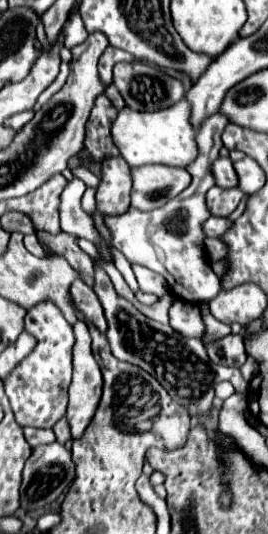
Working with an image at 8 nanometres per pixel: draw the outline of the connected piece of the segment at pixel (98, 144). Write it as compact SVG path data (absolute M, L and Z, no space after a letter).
M99 95L95 99L85 135L85 149L95 161L119 155L115 143L111 141L111 119L115 119L115 111L117 109L105 95Z

